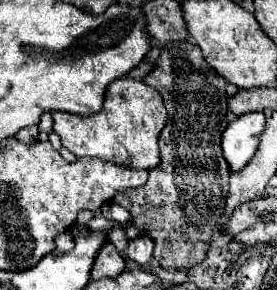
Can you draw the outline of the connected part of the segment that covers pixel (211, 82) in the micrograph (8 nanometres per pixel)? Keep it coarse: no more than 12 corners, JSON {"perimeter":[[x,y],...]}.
{"perimeter":[[188,41],[144,83],[160,165],[114,203],[160,267],[206,259],[230,169],[226,81]]}

